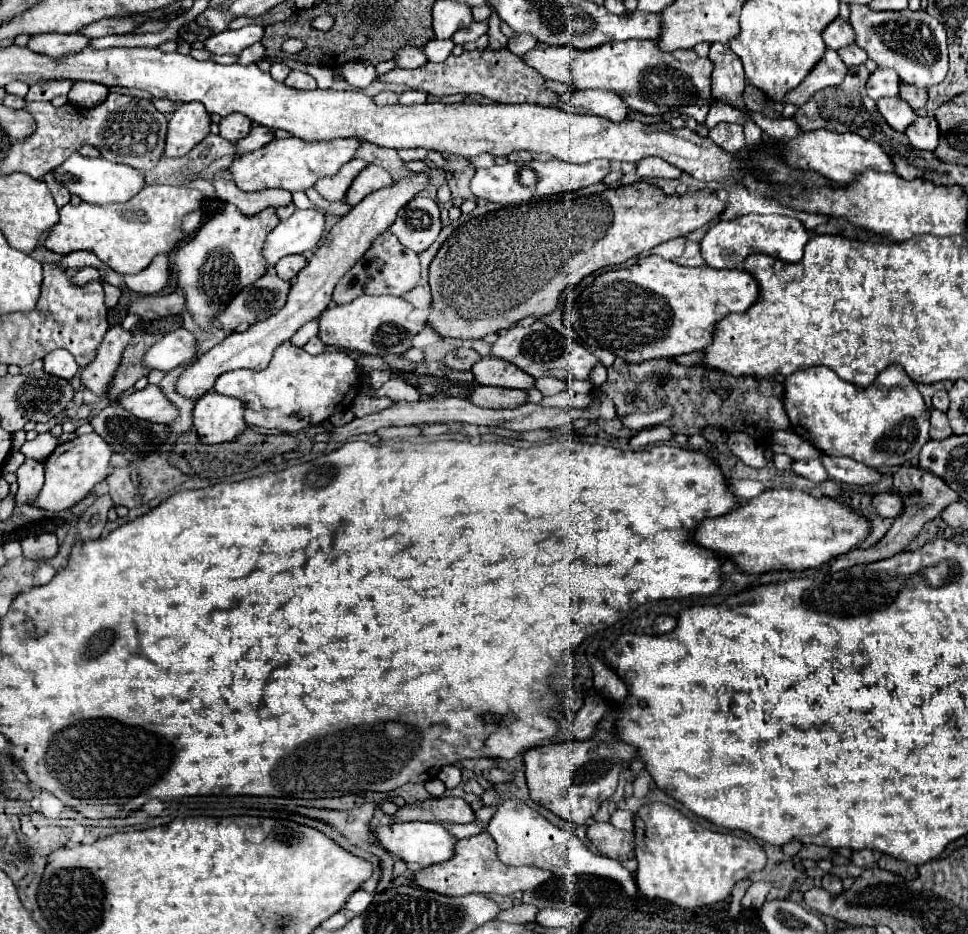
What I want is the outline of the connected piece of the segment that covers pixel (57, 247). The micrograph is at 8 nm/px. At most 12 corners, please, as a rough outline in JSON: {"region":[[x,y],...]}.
{"region":[[144,186],[126,204],[72,204],[44,246],[142,272],[200,208],[188,186]]}

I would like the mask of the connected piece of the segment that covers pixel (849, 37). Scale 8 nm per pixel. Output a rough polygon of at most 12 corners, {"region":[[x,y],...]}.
{"region":[[836,18],[824,28],[826,48],[854,44],[850,22]]}

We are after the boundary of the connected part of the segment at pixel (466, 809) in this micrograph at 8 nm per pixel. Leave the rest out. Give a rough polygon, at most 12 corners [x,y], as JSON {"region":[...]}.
{"region":[[430,798],[408,804],[396,822],[476,822],[462,798]]}

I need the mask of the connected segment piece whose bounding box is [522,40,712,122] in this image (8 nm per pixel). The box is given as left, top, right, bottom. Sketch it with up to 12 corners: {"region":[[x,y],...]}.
{"region":[[654,40],[590,52],[536,44],[522,60],[630,110],[704,122],[710,60]]}

